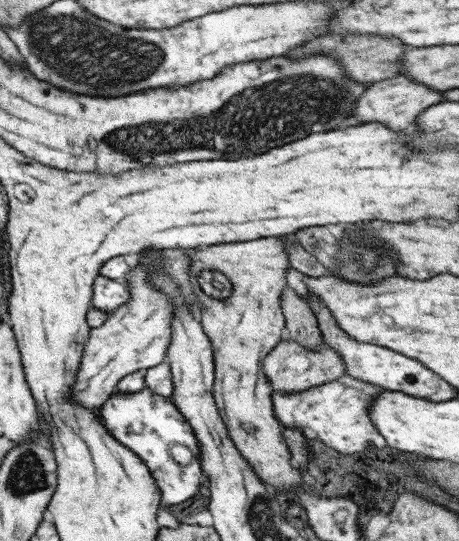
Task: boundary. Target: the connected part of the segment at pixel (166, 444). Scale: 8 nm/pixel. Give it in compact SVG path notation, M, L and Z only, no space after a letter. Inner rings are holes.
M146 386L132 394L115 392L98 412L110 434L146 463L166 506L180 504L198 492L204 479L198 438L168 397L160 396Z

